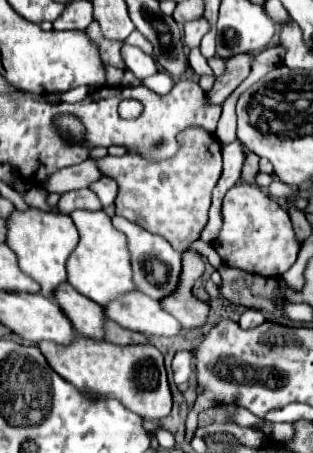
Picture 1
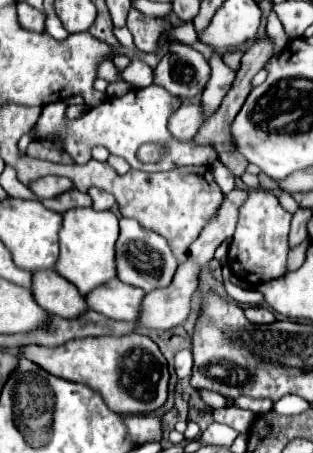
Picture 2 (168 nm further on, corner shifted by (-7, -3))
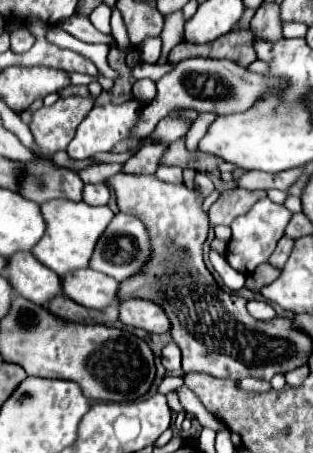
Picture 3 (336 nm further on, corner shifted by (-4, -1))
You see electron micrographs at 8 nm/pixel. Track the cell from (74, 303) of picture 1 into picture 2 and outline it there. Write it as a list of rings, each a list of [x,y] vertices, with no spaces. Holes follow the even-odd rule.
[[[36,271],[32,277],[32,295],[40,307],[64,319],[76,319],[88,311],[86,299],[56,271]]]

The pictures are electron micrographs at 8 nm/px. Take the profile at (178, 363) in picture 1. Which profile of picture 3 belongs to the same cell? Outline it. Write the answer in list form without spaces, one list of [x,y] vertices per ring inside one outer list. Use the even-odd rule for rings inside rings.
[[[167,343],[163,347],[161,363],[169,373],[173,373],[173,375],[181,373],[181,351],[179,351],[179,347],[175,343]]]

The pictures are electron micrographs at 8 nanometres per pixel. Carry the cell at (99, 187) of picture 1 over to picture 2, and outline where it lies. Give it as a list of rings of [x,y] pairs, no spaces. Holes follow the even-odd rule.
[[[98,187],[88,189],[88,193],[90,193],[92,201],[94,201],[94,205],[92,205],[92,207],[94,207],[96,211],[106,211],[106,209],[110,209],[110,207],[116,203],[114,195],[110,195],[110,193],[106,193],[106,191],[98,189]]]

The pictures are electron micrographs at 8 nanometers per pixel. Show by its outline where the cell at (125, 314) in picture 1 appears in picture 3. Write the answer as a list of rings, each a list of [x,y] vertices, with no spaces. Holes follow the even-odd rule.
[[[89,267],[77,269],[77,273],[69,273],[69,277],[61,279],[61,285],[65,285],[65,295],[83,307],[105,309],[109,305],[119,305],[119,283],[113,277]]]

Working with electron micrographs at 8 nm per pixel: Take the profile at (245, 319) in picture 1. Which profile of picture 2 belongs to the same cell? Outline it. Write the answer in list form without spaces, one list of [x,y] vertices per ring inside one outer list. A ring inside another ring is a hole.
[[[248,307],[246,309],[246,317],[252,323],[272,323],[272,321],[276,321],[272,311],[266,309],[266,307]]]

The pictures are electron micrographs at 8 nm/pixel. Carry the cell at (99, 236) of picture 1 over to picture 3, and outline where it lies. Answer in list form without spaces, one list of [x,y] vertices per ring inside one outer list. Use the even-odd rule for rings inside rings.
[[[57,199],[57,201],[47,201],[41,205],[41,213],[45,217],[45,237],[31,249],[31,253],[49,269],[53,269],[59,277],[87,267],[93,247],[109,221],[113,219],[113,211],[109,207],[91,207],[83,201],[73,203],[69,199]]]

